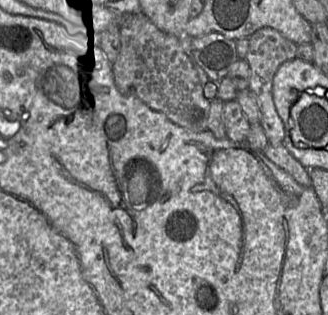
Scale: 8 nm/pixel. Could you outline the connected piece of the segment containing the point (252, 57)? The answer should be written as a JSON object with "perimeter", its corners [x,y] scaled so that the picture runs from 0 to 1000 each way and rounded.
{"perimeter":[[[802,86],[759,117],[759,152],[747,181],[762,213],[759,279],[780,298],[790,317],[793,390],[817,441],[817,457],[832,463],[863,457],[869,422],[866,394],[845,359],[832,321],[832,248],[854,206],[902,184],[902,168],[905,143],[826,86]]]}

